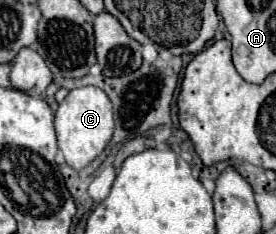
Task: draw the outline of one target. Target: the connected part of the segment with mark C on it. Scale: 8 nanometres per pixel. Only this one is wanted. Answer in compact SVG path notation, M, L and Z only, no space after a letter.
M95 86L71 90L55 110L55 132L57 132L57 146L63 152L65 162L75 170L85 168L105 150L105 146L113 136L113 108L107 94Z

